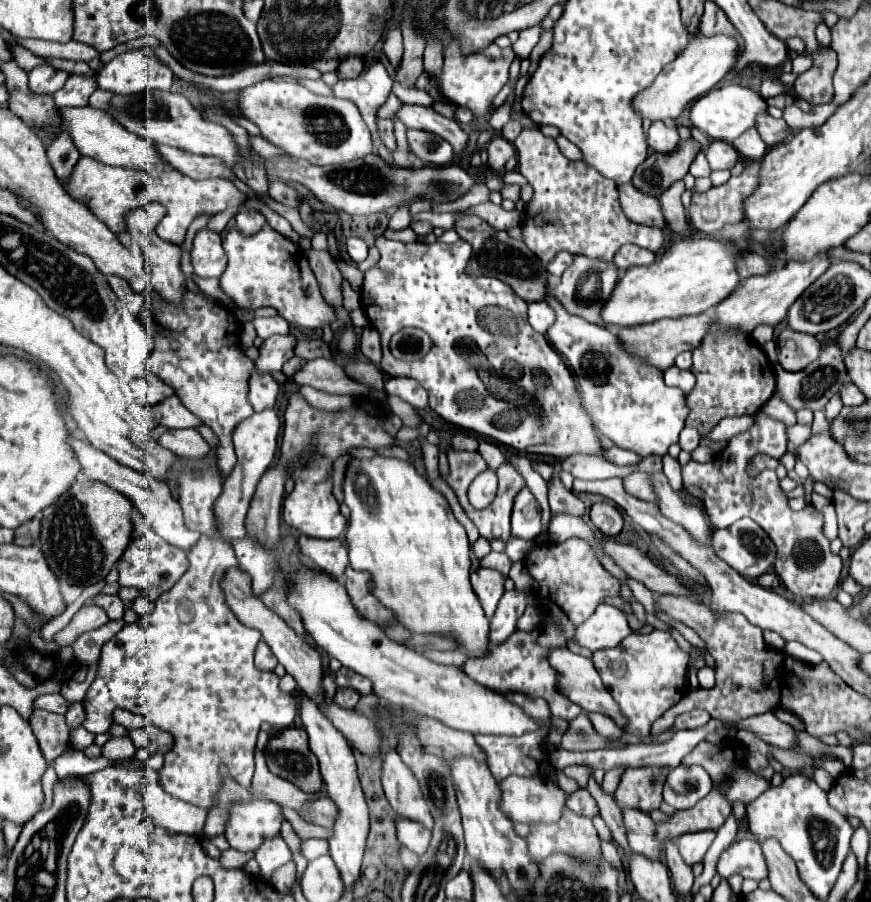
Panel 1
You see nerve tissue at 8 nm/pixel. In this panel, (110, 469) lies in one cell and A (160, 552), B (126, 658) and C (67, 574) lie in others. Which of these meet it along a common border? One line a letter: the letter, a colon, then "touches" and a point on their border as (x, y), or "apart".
A: touches (166, 540)
B: touches (194, 544)
C: touches (109, 486)

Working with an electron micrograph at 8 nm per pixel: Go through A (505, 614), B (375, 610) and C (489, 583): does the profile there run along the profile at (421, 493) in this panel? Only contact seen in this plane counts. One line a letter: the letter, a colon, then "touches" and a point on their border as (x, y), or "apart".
A: touches (488, 631)
B: touches (372, 590)
C: touches (476, 596)

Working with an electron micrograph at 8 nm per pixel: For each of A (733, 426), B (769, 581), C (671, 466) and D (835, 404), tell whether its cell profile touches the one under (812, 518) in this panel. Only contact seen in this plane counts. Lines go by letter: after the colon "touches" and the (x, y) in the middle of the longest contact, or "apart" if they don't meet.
A: touches (744, 430)
B: touches (778, 575)
C: touches (682, 478)
D: apart

